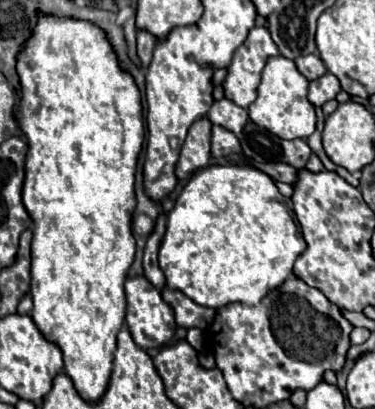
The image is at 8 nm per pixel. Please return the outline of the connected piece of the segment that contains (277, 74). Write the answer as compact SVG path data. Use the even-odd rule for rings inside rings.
M282 55L270 57L262 71L262 79L258 85L258 97L248 107L250 119L258 127L278 135L280 139L298 139L298 137L306 139L316 129L314 105L306 99L306 93L308 93L308 79L298 71L296 63Z

